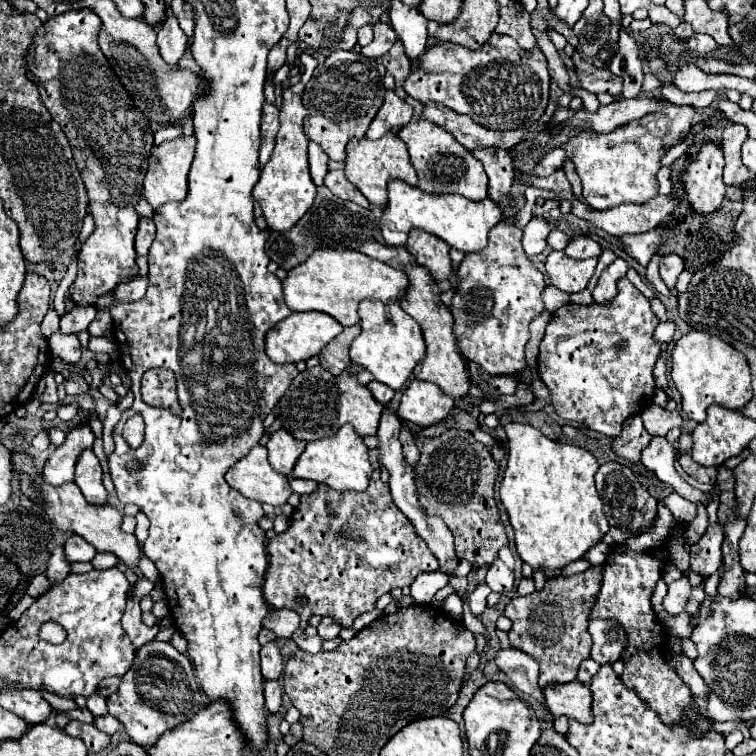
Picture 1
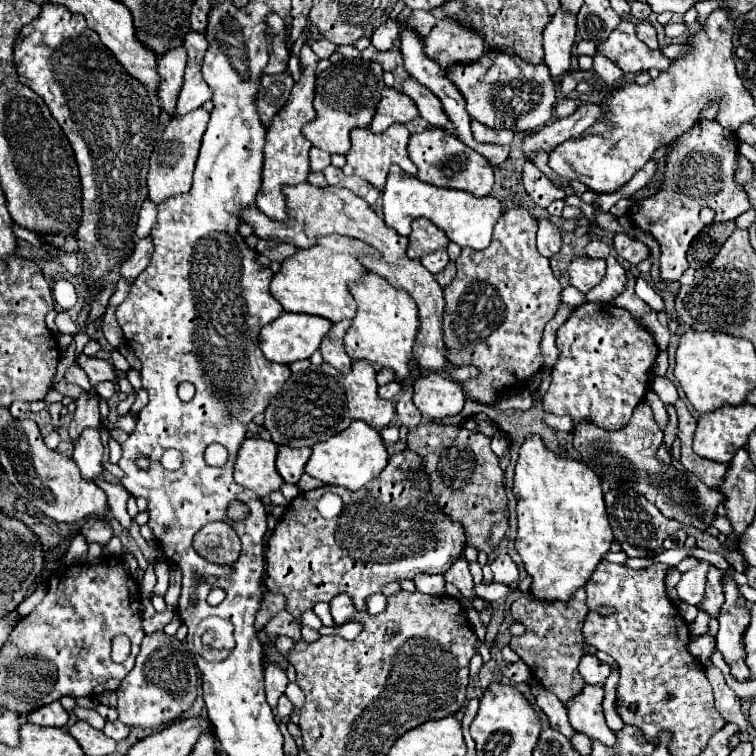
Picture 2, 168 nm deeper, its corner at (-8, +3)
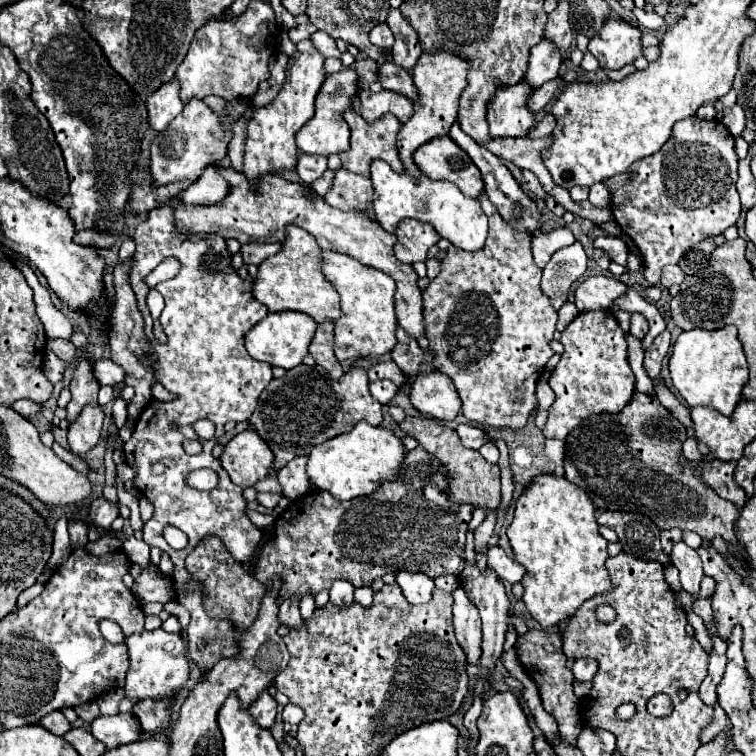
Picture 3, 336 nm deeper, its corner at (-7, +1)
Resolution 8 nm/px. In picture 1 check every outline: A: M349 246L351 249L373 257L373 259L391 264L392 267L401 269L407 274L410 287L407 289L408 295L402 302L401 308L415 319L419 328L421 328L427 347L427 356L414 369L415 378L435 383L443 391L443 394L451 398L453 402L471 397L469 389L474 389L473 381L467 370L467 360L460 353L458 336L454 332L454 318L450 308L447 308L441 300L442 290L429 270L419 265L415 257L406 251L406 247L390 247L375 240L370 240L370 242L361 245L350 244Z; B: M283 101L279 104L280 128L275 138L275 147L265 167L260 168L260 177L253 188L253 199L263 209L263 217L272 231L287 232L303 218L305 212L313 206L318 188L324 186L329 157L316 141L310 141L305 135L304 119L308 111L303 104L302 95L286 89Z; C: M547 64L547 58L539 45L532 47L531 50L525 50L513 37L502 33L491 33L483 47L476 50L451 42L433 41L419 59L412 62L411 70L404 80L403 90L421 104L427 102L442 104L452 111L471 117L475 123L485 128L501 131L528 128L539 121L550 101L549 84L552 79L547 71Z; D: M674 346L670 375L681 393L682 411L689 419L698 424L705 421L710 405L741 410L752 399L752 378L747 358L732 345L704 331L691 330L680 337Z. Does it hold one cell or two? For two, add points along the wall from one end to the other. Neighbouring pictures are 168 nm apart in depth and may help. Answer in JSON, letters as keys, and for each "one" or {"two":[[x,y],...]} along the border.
{"A":"one","B":{"two":[[309,139],[307,141],[308,168],[310,177],[317,188]]},"C":"one","D":"one"}

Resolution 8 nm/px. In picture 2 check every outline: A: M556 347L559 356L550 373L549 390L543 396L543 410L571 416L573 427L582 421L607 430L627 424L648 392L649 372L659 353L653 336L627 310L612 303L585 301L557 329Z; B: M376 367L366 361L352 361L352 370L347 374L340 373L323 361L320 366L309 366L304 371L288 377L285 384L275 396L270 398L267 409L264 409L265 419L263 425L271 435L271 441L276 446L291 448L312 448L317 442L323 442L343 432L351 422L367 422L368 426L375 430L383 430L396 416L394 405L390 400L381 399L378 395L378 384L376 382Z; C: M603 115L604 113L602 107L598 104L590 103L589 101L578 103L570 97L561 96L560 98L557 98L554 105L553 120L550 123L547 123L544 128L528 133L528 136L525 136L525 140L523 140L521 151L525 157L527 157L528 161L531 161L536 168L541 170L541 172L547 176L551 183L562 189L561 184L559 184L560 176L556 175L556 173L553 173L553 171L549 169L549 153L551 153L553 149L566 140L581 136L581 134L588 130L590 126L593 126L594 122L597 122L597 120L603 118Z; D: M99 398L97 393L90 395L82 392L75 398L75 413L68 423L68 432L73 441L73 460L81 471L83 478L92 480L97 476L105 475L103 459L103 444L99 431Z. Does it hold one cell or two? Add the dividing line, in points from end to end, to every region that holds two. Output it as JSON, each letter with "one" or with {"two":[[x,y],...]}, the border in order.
{"A":"one","B":"one","C":{"two":[[578,103],[574,111],[569,115],[554,118]]},"D":{"two":[[97,428],[93,426],[86,427],[73,441]]}}

